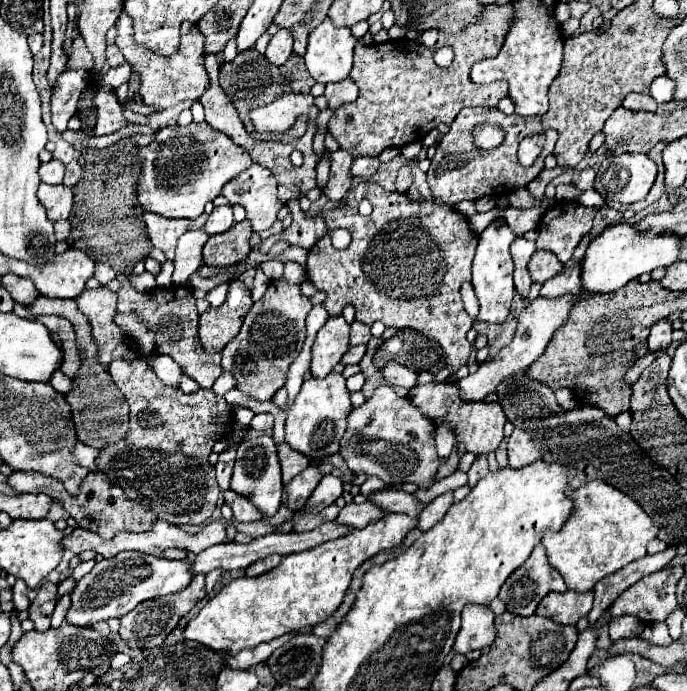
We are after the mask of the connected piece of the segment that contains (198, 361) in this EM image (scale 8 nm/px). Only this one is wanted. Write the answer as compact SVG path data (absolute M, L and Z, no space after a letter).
M129 280L121 282L121 288L117 290L117 310L119 312L137 312L137 316L155 332L157 344L155 350L161 354L171 356L185 374L189 374L201 388L211 388L215 380L219 378L221 370L221 354L213 352L207 354L201 348L199 336L197 336L197 308L193 298L191 286L169 286L169 288L153 288L149 292L135 290Z

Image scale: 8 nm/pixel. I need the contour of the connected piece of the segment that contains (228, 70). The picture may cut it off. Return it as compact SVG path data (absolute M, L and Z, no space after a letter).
M251 48L247 52L237 54L237 58L233 62L227 62L227 64L221 66L221 74L219 74L221 88L231 98L231 102L235 104L235 108L237 108L237 112L239 112L243 124L245 124L245 130L249 134L255 132L253 130L253 124L249 120L249 112L253 108L257 108L257 106L265 106L271 100L275 100L275 96L281 90L281 82L285 78L289 78L293 82L291 86L293 86L295 92L309 92L313 88L313 84L315 84L315 80L309 76L309 72L305 68L305 62L301 58L297 58L297 54L293 54L285 66L275 66L263 54L259 54L257 50Z

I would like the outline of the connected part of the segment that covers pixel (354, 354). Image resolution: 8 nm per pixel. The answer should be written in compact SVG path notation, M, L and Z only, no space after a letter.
M351 346L349 348L349 352L343 356L343 364L347 366L347 364L359 364L361 362L361 358L363 358L363 354L365 354L365 350L367 350L367 346Z

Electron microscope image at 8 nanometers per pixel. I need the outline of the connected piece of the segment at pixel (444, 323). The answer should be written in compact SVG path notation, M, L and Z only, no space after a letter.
M361 182L357 188L349 190L343 206L337 206L333 210L325 208L321 216L325 218L329 232L335 228L347 228L353 238L345 250L337 250L333 248L329 234L325 234L309 250L307 256L307 276L317 290L323 290L327 294L323 306L327 308L329 316L337 316L347 304L353 304L355 320L361 320L363 324L371 326L373 322L383 322L387 328L413 328L437 340L445 350L447 368L451 370L449 380L453 380L457 368L467 362L467 356L471 352L471 344L467 342L465 334L469 332L473 318L463 308L459 288L463 282L471 280L471 262L479 240L477 234L469 230L467 218L433 198L411 202L405 194L387 192L373 182Z

